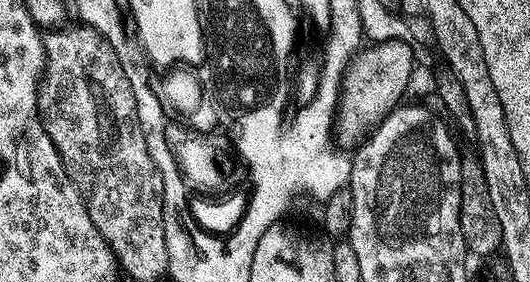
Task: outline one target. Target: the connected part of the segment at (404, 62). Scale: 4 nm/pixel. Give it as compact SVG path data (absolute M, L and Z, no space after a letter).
M389 40L360 48L350 58L341 78L335 112L335 143L338 148L357 149L371 132L402 102L413 75L412 46L403 40Z

